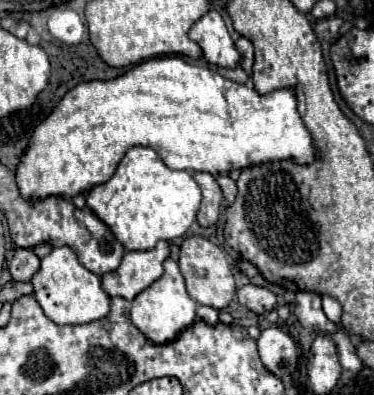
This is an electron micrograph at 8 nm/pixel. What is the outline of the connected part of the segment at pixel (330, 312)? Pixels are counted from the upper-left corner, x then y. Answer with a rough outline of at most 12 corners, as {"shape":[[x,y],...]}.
{"shape":[[322,297],[330,321],[340,323],[342,307],[334,297]]}

